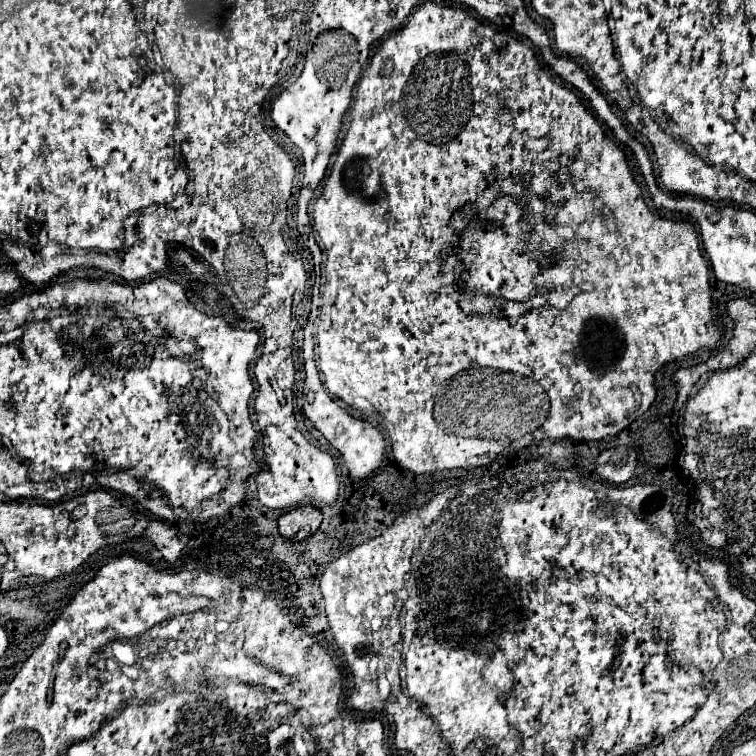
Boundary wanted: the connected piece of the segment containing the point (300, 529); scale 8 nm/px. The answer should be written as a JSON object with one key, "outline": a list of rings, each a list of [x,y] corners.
{"outline":[[[306,505],[306,507],[300,507],[300,509],[294,509],[294,511],[284,513],[280,517],[280,521],[278,521],[278,531],[286,539],[302,541],[310,533],[318,531],[320,523],[322,523],[320,509],[318,507],[312,507],[312,505]]]}

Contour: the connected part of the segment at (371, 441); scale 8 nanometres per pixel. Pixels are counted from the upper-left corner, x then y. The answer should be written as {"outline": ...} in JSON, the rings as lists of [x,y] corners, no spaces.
{"outline":[[[306,363],[304,368],[306,369],[306,378],[304,381],[304,405],[302,405],[302,409],[304,409],[306,417],[308,417],[308,421],[314,425],[314,429],[318,429],[326,437],[326,441],[330,445],[334,445],[340,451],[350,475],[366,477],[368,473],[372,473],[374,469],[378,469],[382,465],[382,455],[384,455],[384,449],[386,449],[382,433],[376,427],[372,427],[370,423],[354,419],[334,399],[330,399],[330,395],[322,387],[317,365]]]}

